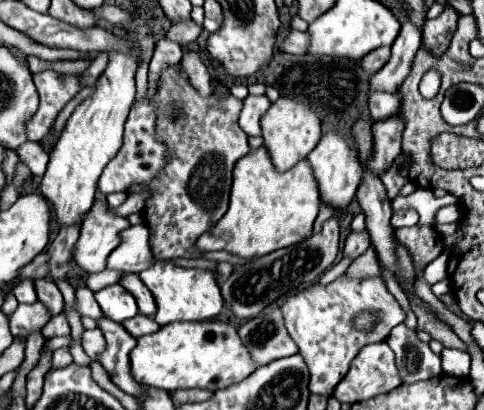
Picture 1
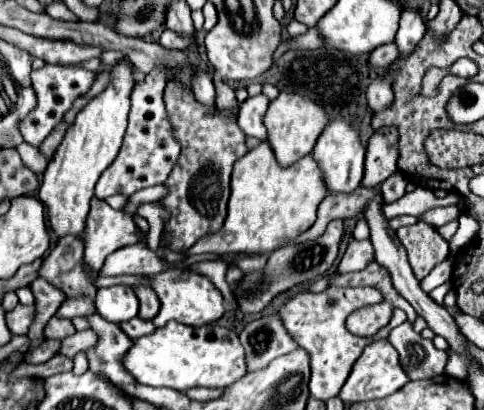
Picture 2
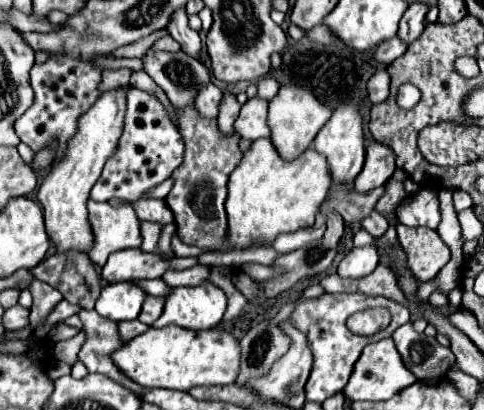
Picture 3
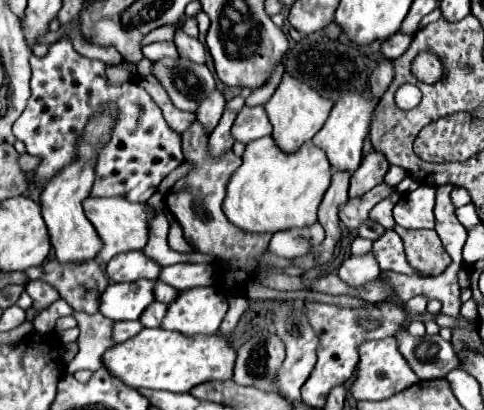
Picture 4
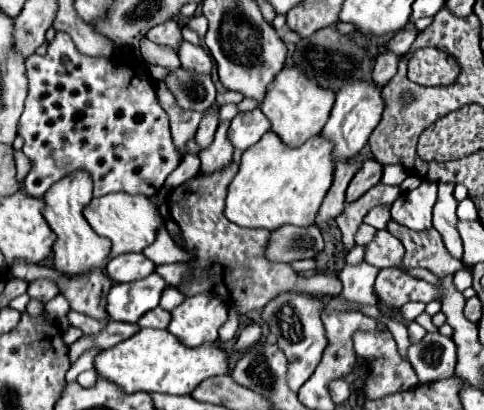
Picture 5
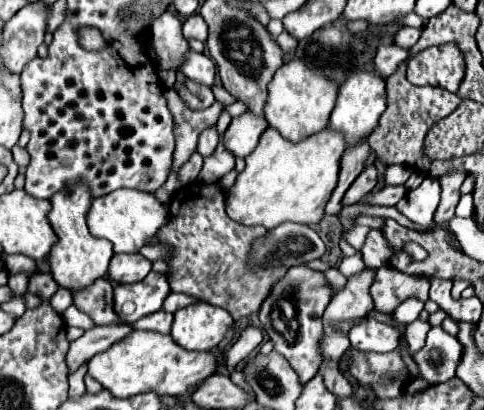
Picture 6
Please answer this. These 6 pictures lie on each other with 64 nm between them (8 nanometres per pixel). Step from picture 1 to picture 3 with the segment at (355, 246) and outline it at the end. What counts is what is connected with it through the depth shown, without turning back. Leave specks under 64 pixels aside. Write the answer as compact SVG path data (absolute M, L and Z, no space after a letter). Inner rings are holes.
M366 246L366 248L352 248L348 256L338 266L338 276L342 278L352 278L360 280L368 274L372 274L378 266L378 252L376 246Z

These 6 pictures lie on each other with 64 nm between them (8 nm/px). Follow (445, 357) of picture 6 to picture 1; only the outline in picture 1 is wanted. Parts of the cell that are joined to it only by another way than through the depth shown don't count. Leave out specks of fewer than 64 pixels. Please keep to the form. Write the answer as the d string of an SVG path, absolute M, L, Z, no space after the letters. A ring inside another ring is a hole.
M406 324L394 326L386 342L396 354L396 366L400 368L404 384L430 380L442 374L442 356L434 354L426 342L418 340L416 332Z

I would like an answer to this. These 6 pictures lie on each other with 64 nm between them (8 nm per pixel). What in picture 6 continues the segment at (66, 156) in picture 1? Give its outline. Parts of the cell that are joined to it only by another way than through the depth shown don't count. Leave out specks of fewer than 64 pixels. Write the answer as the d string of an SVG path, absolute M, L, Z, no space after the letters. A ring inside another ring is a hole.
M80 184L80 188L74 188L72 192L62 192L60 196L54 196L50 202L52 202L52 212L48 214L48 218L58 236L58 244L54 244L50 250L52 276L62 288L68 288L72 292L84 290L98 278L104 278L108 274L108 264L114 254L112 244L108 244L108 240L94 238L86 228L92 196L88 188L84 188L84 184Z

